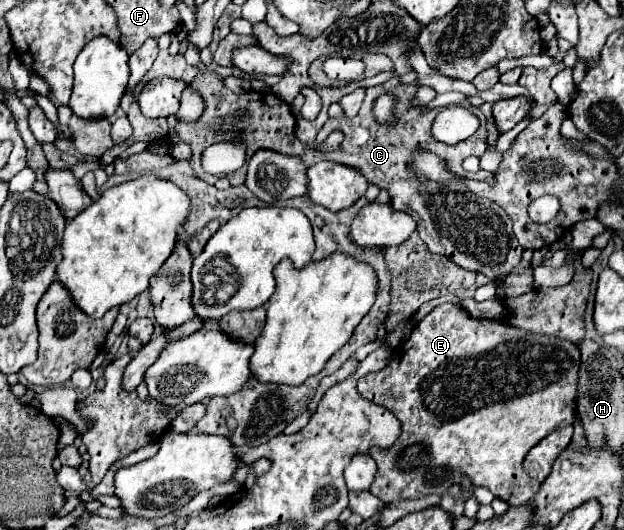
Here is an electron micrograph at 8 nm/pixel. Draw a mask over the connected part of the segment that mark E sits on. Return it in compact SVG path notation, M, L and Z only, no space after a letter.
M446 302L446 304L440 304L436 306L414 330L412 334L408 336L406 342L402 342L400 346L396 346L392 350L392 360L386 368L382 368L380 372L374 372L374 374L366 374L360 382L358 382L358 392L388 408L396 418L400 418L402 422L402 436L400 440L388 448L388 450L380 450L380 448L372 448L372 458L376 460L378 464L378 474L376 474L376 480L372 482L370 490L374 492L374 496L378 496L382 502L390 504L390 502L396 502L398 498L422 498L422 496L428 496L428 494L444 494L446 488L450 488L454 482L458 482L458 476L464 472L472 478L472 484L476 486L486 486L496 498L512 504L512 506L518 506L518 504L524 504L528 502L540 488L540 484L536 480L532 480L524 468L522 468L522 462L524 462L524 456L530 452L530 448L534 448L542 438L546 438L550 432L554 432L556 428L564 428L564 426L570 426L574 424L574 420L578 418L578 404L576 404L576 388L578 388L578 370L580 370L580 348L578 344L574 342L568 342L568 340L560 340L560 338L554 338L554 336L542 336L542 334L532 334L532 332L524 332L524 330L518 330L518 328L508 328L496 320L484 320L484 318L474 318L470 316L466 310L460 310L458 306Z

